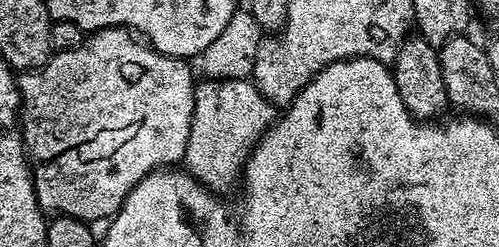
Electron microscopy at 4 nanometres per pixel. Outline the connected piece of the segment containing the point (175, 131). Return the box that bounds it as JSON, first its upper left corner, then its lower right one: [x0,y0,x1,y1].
[18,27,196,221]

